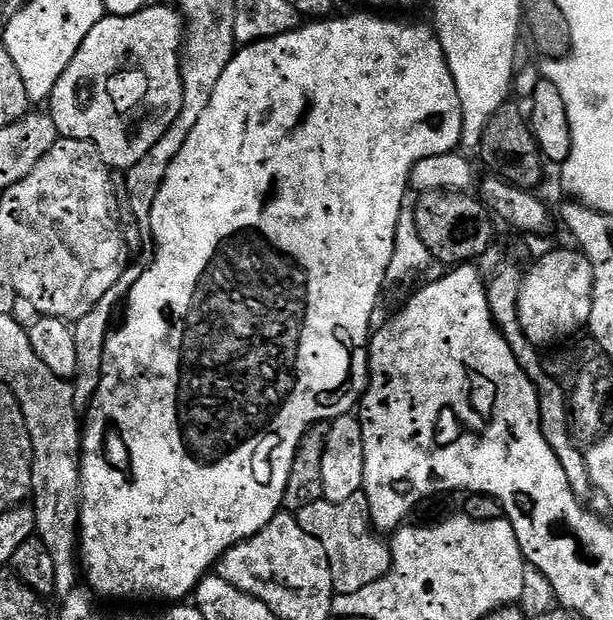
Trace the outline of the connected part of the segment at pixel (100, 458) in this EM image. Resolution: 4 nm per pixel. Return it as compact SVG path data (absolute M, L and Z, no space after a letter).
M343 16L343 17L341 17L341 18L340 18L340 20L335 20L335 19L336 19L336 18L319 18L319 19L316 19L316 20L315 20L315 21L314 21L314 22L307 22L307 23L304 23L304 24L303 24L303 25L302 25L302 26L300 26L300 27L297 27L297 28L295 28L295 29L293 29L293 30L292 30L292 32L283 32L283 33L281 33L281 34L280 34L280 36L274 36L274 37L273 37L273 38L269 38L269 39L268 39L268 40L258 40L258 42L257 42L257 43L256 43L256 44L244 44L244 45L242 45L242 47L240 47L240 48L239 48L239 49L238 49L238 51L236 51L236 54L235 54L235 56L234 56L234 57L233 57L233 58L232 58L232 60L231 60L231 61L230 61L230 62L229 62L229 66L225 66L225 74L221 74L221 78L220 78L220 80L218 80L218 82L217 82L217 90L213 90L213 98L209 98L209 106L205 106L205 111L203 111L203 113L202 113L202 114L201 114L201 118L200 118L200 119L199 119L199 121L198 121L198 122L197 122L197 126L193 126L193 130L189 130L189 138L185 138L185 146L181 146L181 154L177 154L177 158L173 158L173 162L172 162L172 163L171 163L171 165L170 165L170 166L169 166L169 174L165 174L165 182L161 182L161 190L157 190L157 202L153 202L153 214L152 214L152 215L151 215L151 222L150 222L150 225L149 225L149 231L151 231L151 236L152 236L152 238L153 238L153 239L155 239L155 244L156 244L156 248L155 248L155 257L153 257L153 258L152 258L152 260L151 260L151 265L149 265L149 266L148 266L148 268L147 268L147 269L145 269L145 270L144 270L144 272L143 272L143 273L141 273L141 274L140 274L140 276L139 276L139 277L137 277L137 278L136 278L136 280L135 280L135 285L133 285L133 286L132 286L132 285L130 285L130 288L129 288L129 291L128 291L128 293L127 293L127 299L126 299L126 301L125 301L125 309L126 309L126 308L127 308L127 317L125 317L125 318L124 318L124 320L123 320L123 325L121 325L121 326L120 326L120 328L119 328L119 325L118 325L118 327L116 327L116 328L115 328L115 329L114 329L114 331L112 331L112 332L111 332L111 333L110 333L110 335L108 335L108 338L107 338L107 345L106 345L106 346L105 346L105 358L104 358L104 359L103 359L103 377L102 377L102 378L101 378L101 382L100 382L100 383L99 383L99 392L98 392L98 393L97 393L97 395L96 395L96 396L95 396L95 398L94 398L94 400L92 400L92 401L91 401L91 407L90 407L90 408L88 408L88 409L87 409L87 411L86 411L86 413L85 413L85 423L84 423L84 424L83 424L83 425L82 425L82 428L81 428L81 431L82 431L82 433L83 433L83 451L82 451L82 453L81 453L81 455L80 455L80 457L79 457L79 465L80 465L80 466L81 466L81 510L80 510L80 511L79 511L79 558L80 558L80 561L81 561L81 572L82 572L82 575L83 575L83 576L84 576L84 577L85 577L85 584L86 584L86 587L87 587L87 588L88 588L88 589L90 589L90 591L91 591L91 592L92 592L92 593L94 593L94 595L95 595L95 596L96 596L96 597L99 597L99 598L102 598L102 596L108 596L108 598L109 598L109 599L111 599L111 600L123 600L123 599L127 599L127 600L171 600L171 601L167 601L167 602L183 602L183 601L186 601L186 600L187 600L187 599L188 599L188 597L190 597L190 596L191 596L191 595L192 595L192 593L194 593L194 590L195 590L195 588L196 588L196 587L197 587L197 586L198 586L198 584L199 584L199 583L200 583L200 582L202 582L202 581L203 581L203 577L204 577L204 576L206 576L206 575L208 575L208 573L210 573L210 572L211 572L211 571L212 571L212 569L214 569L214 568L215 568L215 567L216 567L216 565L218 565L218 563L219 563L219 560L220 560L220 558L221 558L221 557L222 557L222 556L223 556L223 555L225 555L225 554L226 554L226 553L227 553L227 552L228 552L228 551L229 551L229 549L230 549L230 548L232 548L232 547L233 547L233 546L237 546L237 545L238 545L238 544L240 544L240 542L241 542L241 541L242 541L242 540L248 540L248 539L249 539L249 538L253 538L253 534L257 534L257 533L258 533L258 532L260 532L260 530L262 530L262 529L263 529L263 528L264 528L264 527L265 527L265 526L269 526L269 522L270 522L270 521L271 521L271 520L272 520L272 518L273 518L273 517L274 517L274 516L276 516L276 515L277 515L277 514L278 514L278 513L279 513L279 511L280 511L280 510L281 510L281 509L282 509L282 508L283 508L283 495L284 495L284 494L285 494L285 486L286 486L286 485L287 485L287 483L288 483L288 482L289 482L289 470L290 470L290 469L291 469L291 467L292 467L292 466L293 466L293 454L294 454L294 453L295 453L295 451L296 451L296 450L297 450L297 446L298 446L298 445L299 445L299 443L300 443L300 442L301 442L301 438L302 438L302 437L303 437L303 435L304 435L304 434L305 434L305 433L306 433L306 432L308 432L308 431L309 431L309 430L310 430L310 429L311 429L311 428L312 428L312 427L313 427L313 426L314 426L314 424L321 424L321 423L324 423L324 422L330 422L330 421L333 421L333 420L336 420L336 418L337 418L337 417L338 417L338 416L346 416L346 415L348 415L348 413L350 413L350 412L351 412L351 411L352 411L352 409L354 409L354 408L355 408L355 407L356 407L356 405L358 405L358 404L359 404L359 403L360 403L360 400L361 400L361 397L362 397L362 395L363 395L363 393L364 393L364 392L366 392L366 390L367 390L367 386L368 386L368 383L369 383L369 341L370 341L370 339L371 339L371 337L372 337L372 335L373 335L373 323L372 323L372 324L371 324L371 319L373 319L373 318L374 318L374 316L375 316L375 307L377 307L377 306L378 306L378 304L379 304L379 295L381 295L381 294L382 294L382 292L383 292L383 288L384 288L384 289L385 289L385 285L386 285L386 284L387 284L387 267L388 267L388 266L389 266L389 258L393 258L393 250L394 250L394 249L395 249L395 235L396 235L396 234L397 234L397 222L398 222L398 221L399 221L399 213L400 213L400 212L402 212L402 211L404 211L404 208L405 208L405 204L403 204L403 199L405 199L405 198L406 198L406 196L407 196L407 192L408 192L408 193L409 193L409 185L410 185L410 183L411 183L411 171L412 171L412 170L413 170L413 166L417 166L417 162L421 162L421 161L422 161L422 160L424 160L424 159L425 159L425 158L433 158L433 157L434 157L434 156L436 156L436 155L437 155L437 154L438 154L438 153L441 153L441 152L453 152L453 151L456 151L456 149L458 149L458 148L459 148L459 147L460 147L460 144L461 144L461 130L462 130L462 129L463 129L463 111L462 111L462 110L461 110L461 98L460 98L460 97L459 97L459 95L458 95L458 94L457 94L457 82L453 82L453 74L452 74L452 73L451 73L451 71L450 71L450 70L449 70L449 62L448 62L448 61L447 61L447 59L446 59L446 58L445 58L445 50L444 50L444 49L443 49L443 47L442 47L442 46L441 46L441 42L440 42L440 41L439 41L439 38L438 38L438 35L437 35L437 33L436 33L436 31L435 31L435 29L434 29L434 27L431 27L431 26L428 26L428 25L427 25L427 28L426 28L426 26L425 26L425 25L423 25L423 24L406 24L406 22L405 22L405 21L403 21L403 20L386 20L386 18L385 18L385 17L383 17L383 16Z

